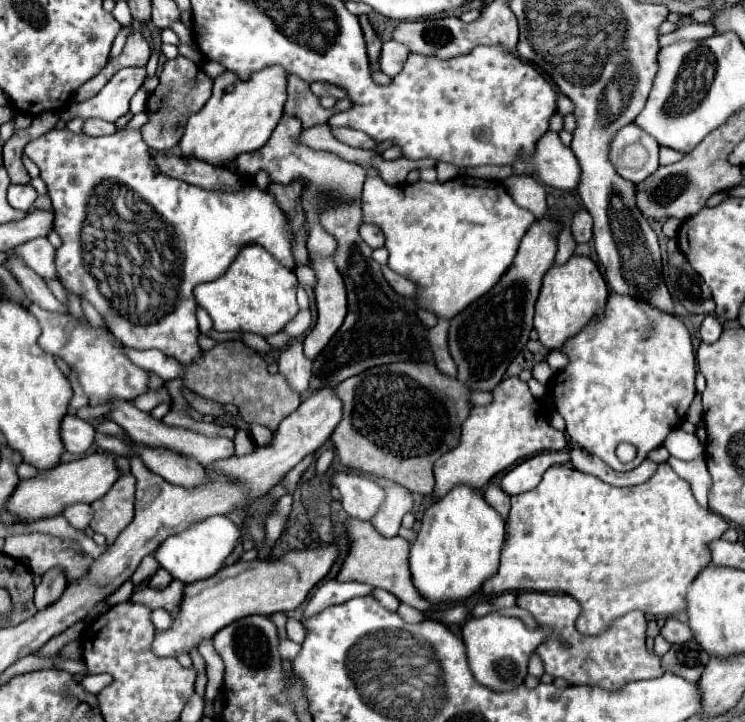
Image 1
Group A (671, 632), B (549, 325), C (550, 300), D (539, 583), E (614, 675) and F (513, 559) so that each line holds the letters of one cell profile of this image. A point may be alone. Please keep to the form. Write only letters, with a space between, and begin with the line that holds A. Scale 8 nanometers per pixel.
A
B C
D F
E

